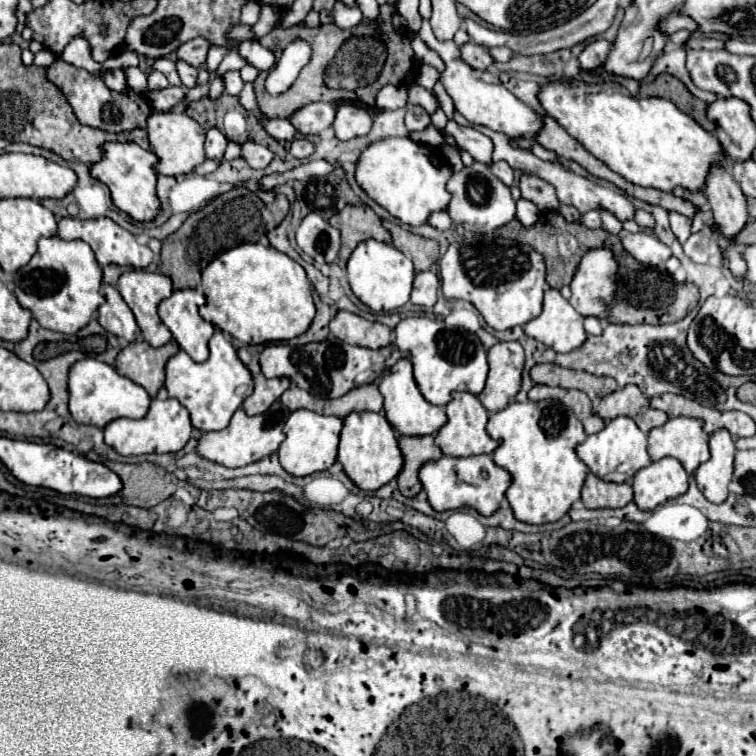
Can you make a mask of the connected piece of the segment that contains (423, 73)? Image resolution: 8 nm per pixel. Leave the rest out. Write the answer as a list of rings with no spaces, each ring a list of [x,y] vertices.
[[[421,63],[421,65],[419,65],[417,83],[421,83],[425,89],[433,91],[433,85],[435,85],[435,81],[437,81],[437,79],[439,79],[439,73],[437,73],[437,69],[435,69],[435,67],[425,65],[425,63]]]

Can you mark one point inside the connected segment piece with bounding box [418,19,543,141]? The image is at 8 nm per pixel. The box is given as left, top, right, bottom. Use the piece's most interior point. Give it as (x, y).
(492, 105)

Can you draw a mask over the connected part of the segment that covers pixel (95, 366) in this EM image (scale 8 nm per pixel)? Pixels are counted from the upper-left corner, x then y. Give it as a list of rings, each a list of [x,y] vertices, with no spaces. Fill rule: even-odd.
[[[85,357],[71,365],[69,369],[69,413],[77,423],[105,427],[109,421],[117,417],[129,417],[129,419],[141,419],[149,411],[151,397],[143,387],[137,387],[131,379],[117,373],[115,367],[101,363],[93,357]]]

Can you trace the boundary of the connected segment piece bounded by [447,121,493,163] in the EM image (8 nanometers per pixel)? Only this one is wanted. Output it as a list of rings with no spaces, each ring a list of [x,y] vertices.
[[[455,121],[447,123],[447,133],[451,133],[457,139],[457,145],[465,149],[475,161],[481,163],[491,163],[491,153],[493,153],[493,141],[479,133],[473,127],[461,127]]]

